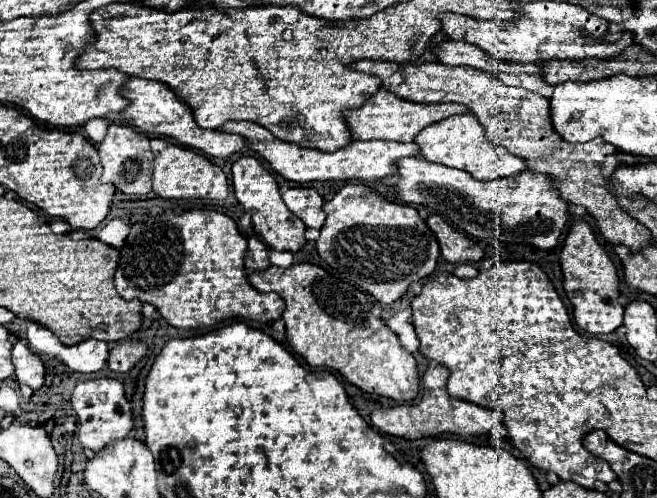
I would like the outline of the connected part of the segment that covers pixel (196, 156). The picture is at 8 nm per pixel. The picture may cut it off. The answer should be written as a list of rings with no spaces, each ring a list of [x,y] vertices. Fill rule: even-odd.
[[[162,137],[152,139],[154,151],[154,173],[152,173],[152,191],[164,199],[226,199],[228,197],[228,179],[224,171],[210,163],[204,155],[194,149],[176,145]]]

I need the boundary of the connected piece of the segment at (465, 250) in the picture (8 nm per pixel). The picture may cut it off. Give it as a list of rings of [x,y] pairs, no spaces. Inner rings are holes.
[[[430,215],[428,217],[428,227],[434,231],[442,257],[448,263],[462,263],[462,261],[480,261],[482,259],[482,249],[478,243],[474,243],[470,237],[464,237],[456,229],[452,229],[440,215]]]

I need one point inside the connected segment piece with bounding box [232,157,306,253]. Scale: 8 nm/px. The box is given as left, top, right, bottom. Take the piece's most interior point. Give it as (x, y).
(255, 188)

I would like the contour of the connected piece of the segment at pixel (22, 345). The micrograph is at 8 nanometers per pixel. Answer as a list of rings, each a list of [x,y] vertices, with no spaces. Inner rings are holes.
[[[20,339],[12,349],[12,363],[16,367],[16,381],[20,385],[28,385],[38,391],[44,385],[46,369],[40,357],[28,347],[24,339]]]

